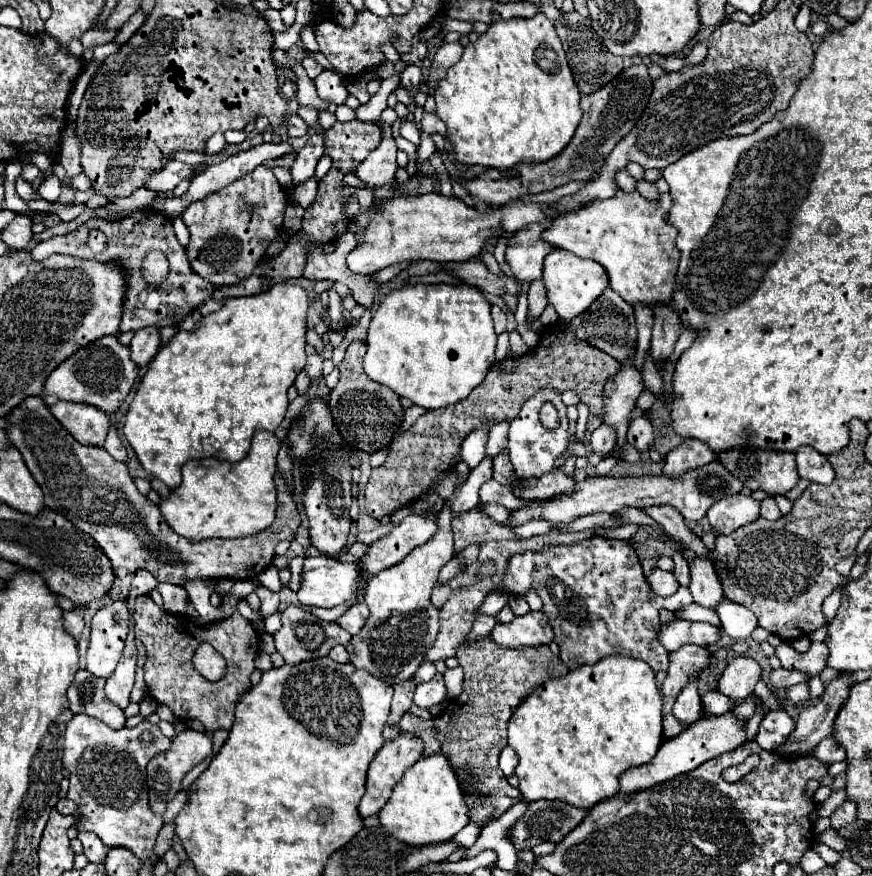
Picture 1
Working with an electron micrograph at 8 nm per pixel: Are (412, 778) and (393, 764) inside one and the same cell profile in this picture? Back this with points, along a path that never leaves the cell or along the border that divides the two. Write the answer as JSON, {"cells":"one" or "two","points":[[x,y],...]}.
{"cells":"two","points":[[378,813],[391,798],[393,789],[403,776],[403,773],[424,756]]}

